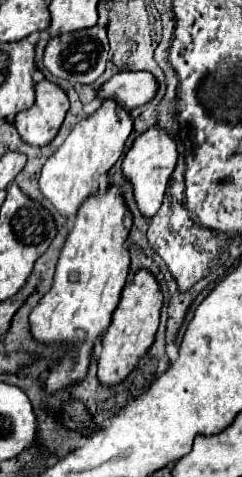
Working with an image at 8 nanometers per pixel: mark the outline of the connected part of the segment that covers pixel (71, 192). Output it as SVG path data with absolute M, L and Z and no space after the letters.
M104 99L102 105L86 119L82 119L66 137L66 141L52 153L42 167L40 191L52 201L52 205L66 217L78 213L80 203L98 191L98 177L120 159L124 143L132 133L132 117L116 99Z

